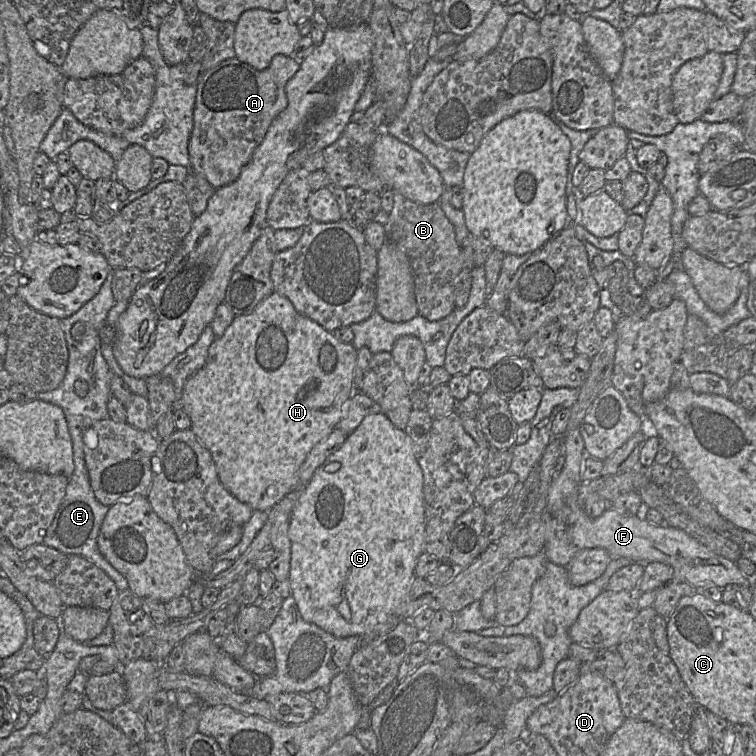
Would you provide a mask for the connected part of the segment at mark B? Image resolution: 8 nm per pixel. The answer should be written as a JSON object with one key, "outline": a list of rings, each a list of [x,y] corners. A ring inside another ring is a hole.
{"outline":[[[393,191],[393,197],[393,208],[384,225],[386,240],[399,246],[410,260],[418,315],[429,321],[441,320],[455,309],[455,279],[462,269],[462,250],[456,241],[454,227],[439,203],[416,203],[397,191]]]}

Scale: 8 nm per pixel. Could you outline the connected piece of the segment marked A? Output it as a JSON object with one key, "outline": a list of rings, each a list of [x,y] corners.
{"outline":[[[277,54],[272,58],[268,68],[262,71],[254,69],[236,57],[206,71],[197,85],[193,129],[188,144],[190,170],[206,178],[215,189],[234,182],[262,143],[272,121],[287,107],[285,86],[299,70],[300,65],[291,56]]]}

